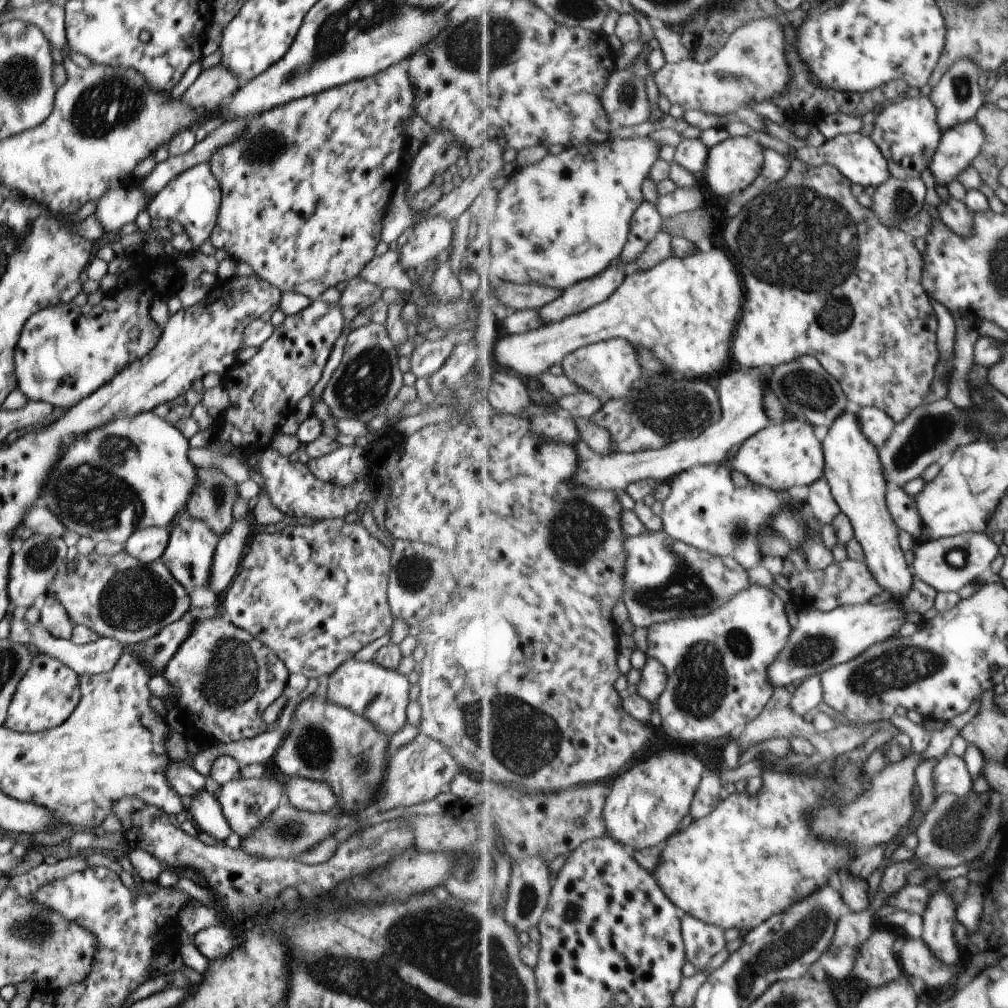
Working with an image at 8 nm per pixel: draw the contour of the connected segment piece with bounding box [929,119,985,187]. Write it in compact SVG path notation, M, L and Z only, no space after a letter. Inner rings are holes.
M977 120L957 125L943 134L929 168L936 184L949 186L972 166L984 147L984 128Z

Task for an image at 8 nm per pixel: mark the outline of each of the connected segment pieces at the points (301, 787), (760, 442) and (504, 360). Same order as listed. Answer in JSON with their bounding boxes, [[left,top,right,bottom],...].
[[284,777,336,812],[729,418,826,491],[493,247,743,378]]

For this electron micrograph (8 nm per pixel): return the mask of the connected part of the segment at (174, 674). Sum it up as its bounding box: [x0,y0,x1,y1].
[162,614,288,744]

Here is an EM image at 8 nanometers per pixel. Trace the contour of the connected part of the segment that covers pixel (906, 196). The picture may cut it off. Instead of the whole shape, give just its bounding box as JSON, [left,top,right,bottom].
[871,176,927,230]

